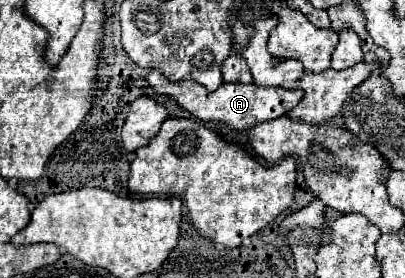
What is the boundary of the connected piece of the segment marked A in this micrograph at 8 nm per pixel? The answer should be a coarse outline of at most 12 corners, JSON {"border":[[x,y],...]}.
{"border":[[147,76],[157,94],[203,122],[249,130],[287,114],[301,90],[257,84],[169,82]]}

